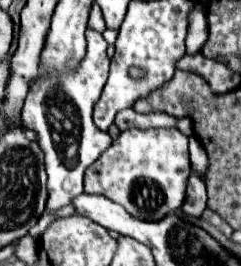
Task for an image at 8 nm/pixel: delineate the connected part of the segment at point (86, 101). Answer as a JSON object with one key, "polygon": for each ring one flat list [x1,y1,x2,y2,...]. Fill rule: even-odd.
{"polygon":[[88,29,86,33,88,51,82,59,82,65,70,77,58,77,58,81,44,81,38,89,32,89,22,107,22,125,36,131,38,145,44,153,44,165,48,173,48,205,42,219,28,233,38,239,50,221,52,213,70,203,70,197,84,191,82,177,88,165,92,165,110,145,112,139,108,133,96,129,92,121,92,107,100,99,102,87,108,79,110,59,106,57,106,41,100,33]]}

